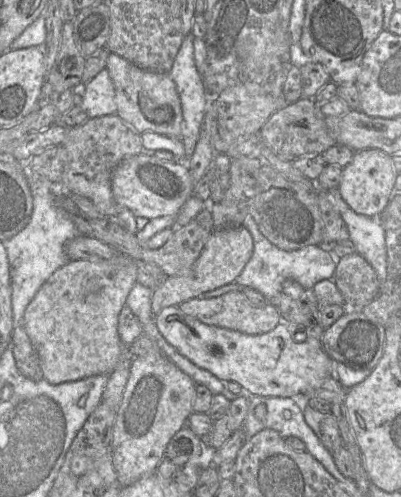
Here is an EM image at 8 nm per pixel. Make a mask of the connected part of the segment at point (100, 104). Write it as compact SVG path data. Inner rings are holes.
M106 68L86 83L86 91L80 107L88 118L116 114L115 86Z

